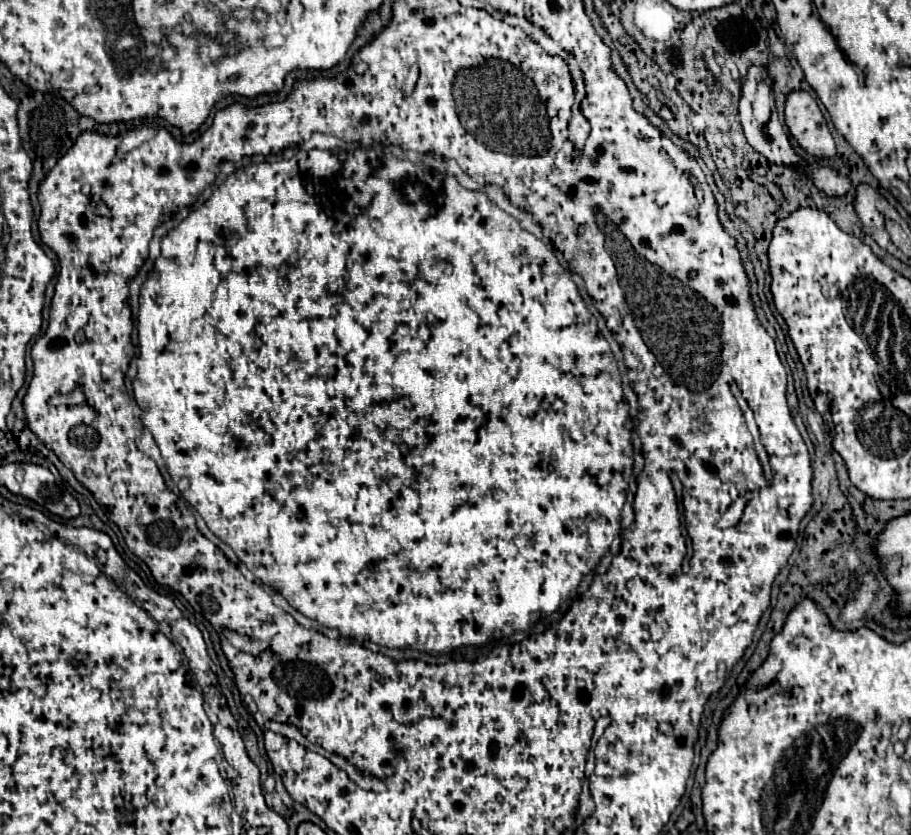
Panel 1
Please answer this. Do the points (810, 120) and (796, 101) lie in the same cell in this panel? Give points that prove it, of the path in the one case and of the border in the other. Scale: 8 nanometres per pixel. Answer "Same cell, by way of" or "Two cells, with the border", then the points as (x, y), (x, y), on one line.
Same cell, by way of (801, 111)

